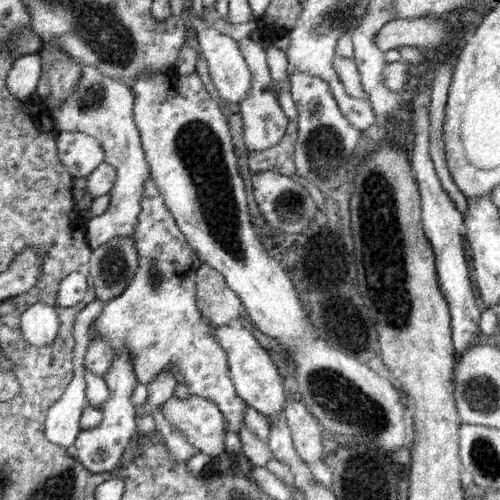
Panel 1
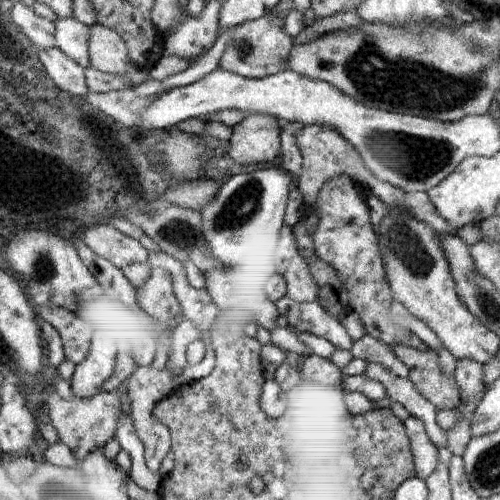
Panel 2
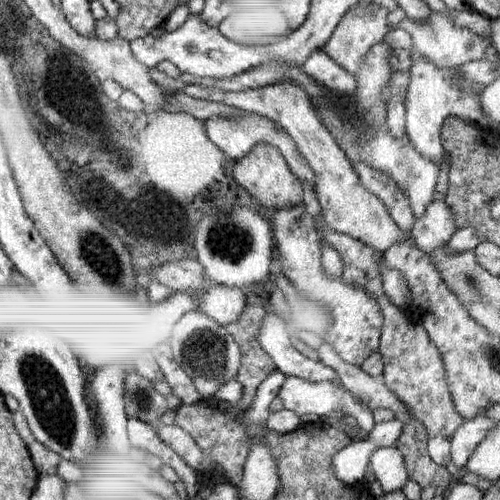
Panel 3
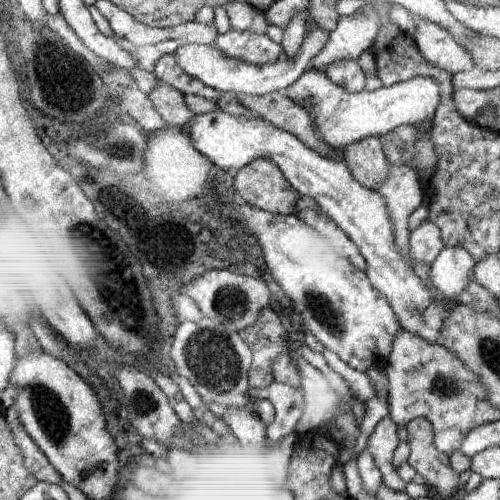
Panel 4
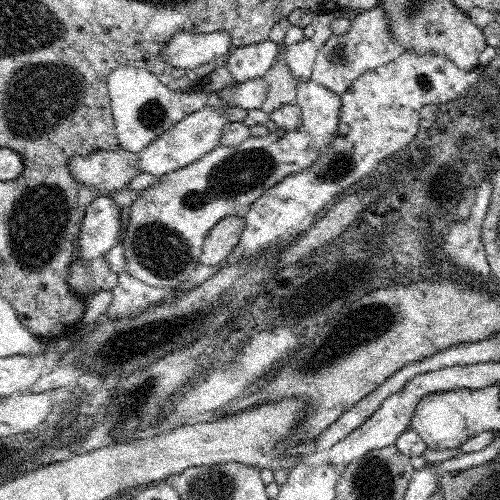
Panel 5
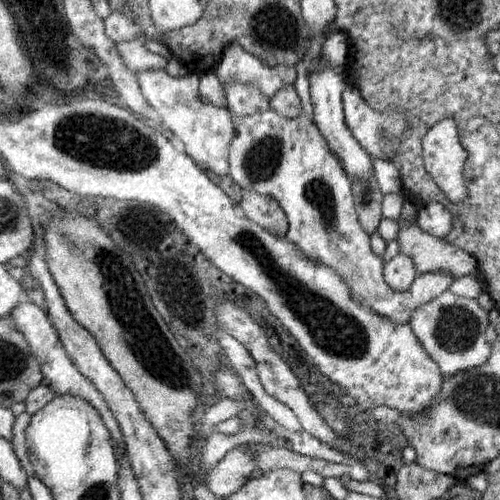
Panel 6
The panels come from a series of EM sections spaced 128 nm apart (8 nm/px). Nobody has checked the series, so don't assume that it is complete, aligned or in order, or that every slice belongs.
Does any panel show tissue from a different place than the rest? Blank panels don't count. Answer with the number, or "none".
none

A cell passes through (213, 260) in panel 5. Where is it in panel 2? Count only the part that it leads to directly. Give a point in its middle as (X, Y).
(257, 140)

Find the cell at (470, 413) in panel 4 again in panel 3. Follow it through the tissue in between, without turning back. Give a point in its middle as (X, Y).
(412, 369)

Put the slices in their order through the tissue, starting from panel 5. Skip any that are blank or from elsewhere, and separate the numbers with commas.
5, 6, 1, 4, 3, 2

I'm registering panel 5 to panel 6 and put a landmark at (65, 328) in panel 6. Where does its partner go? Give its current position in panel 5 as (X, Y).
(334, 435)

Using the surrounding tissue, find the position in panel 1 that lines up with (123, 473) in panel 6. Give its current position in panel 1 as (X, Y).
(448, 80)

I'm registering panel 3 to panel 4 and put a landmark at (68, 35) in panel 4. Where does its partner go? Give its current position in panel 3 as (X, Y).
(70, 31)

